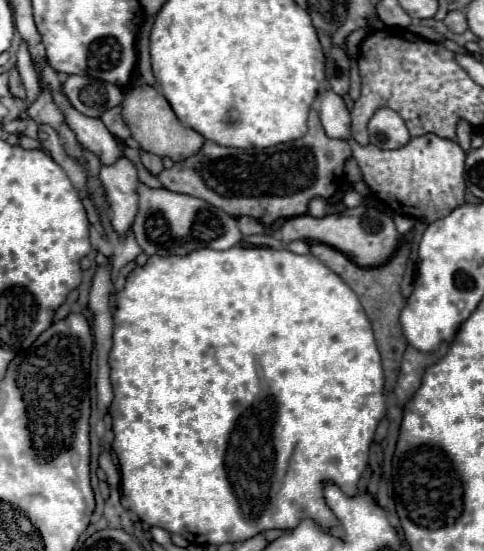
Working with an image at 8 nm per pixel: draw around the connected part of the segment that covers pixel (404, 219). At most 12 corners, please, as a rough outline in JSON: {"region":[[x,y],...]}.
{"region":[[395,216],[399,234],[409,234],[415,226],[411,216]]}

